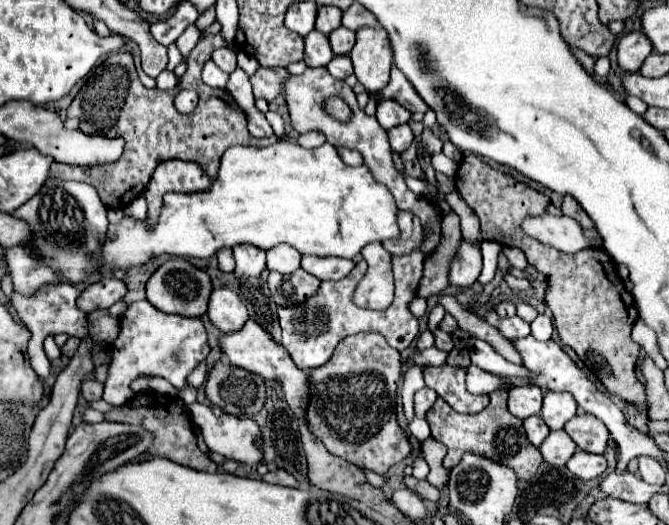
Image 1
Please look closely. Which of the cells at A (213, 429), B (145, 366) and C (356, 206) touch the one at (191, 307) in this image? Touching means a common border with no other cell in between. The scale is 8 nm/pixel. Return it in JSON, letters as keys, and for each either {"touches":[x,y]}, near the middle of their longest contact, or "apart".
{"A":"apart","B":{"touches":[168,312]},"C":{"touches":[182,257]}}

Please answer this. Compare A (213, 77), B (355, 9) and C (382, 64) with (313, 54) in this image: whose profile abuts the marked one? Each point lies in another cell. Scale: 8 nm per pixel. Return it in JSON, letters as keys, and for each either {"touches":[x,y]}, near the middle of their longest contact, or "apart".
{"A":"apart","B":"apart","C":"apart"}

